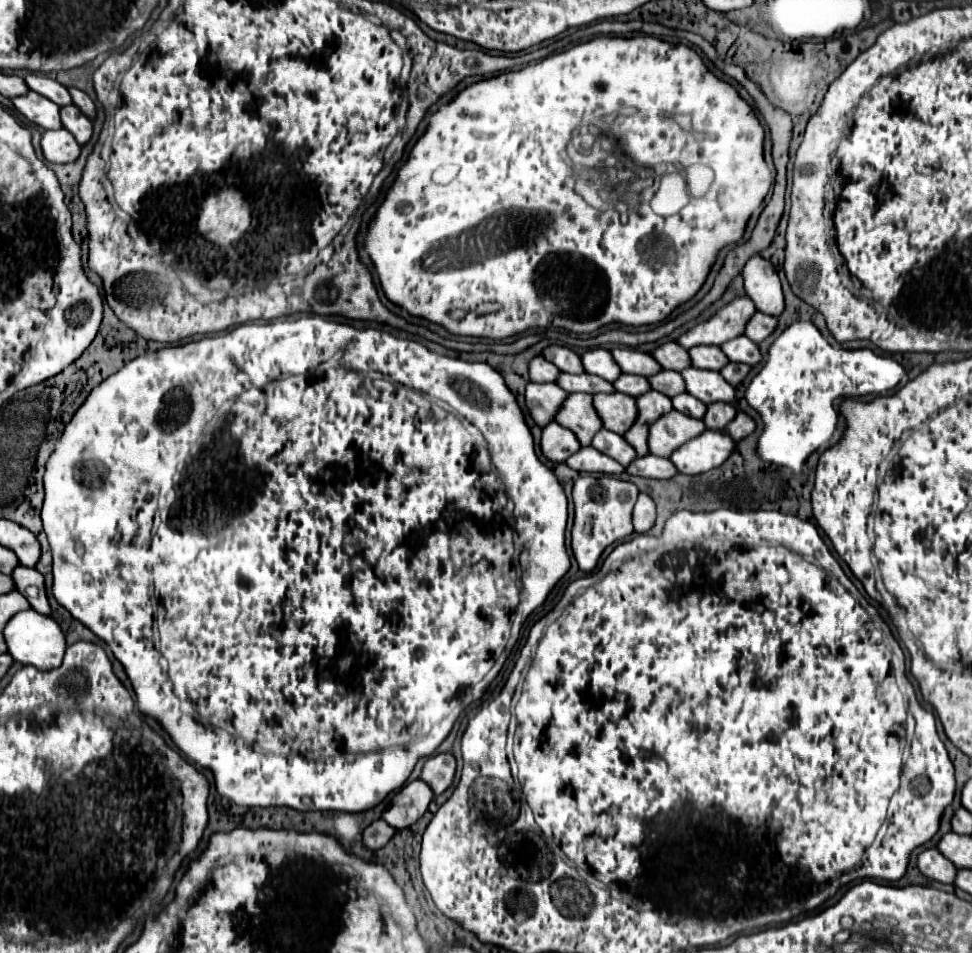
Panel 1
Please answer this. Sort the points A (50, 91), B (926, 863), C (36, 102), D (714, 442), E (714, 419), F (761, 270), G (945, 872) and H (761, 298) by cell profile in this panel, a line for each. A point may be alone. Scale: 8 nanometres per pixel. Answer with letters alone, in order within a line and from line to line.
A
B G
C
D
E
F H

